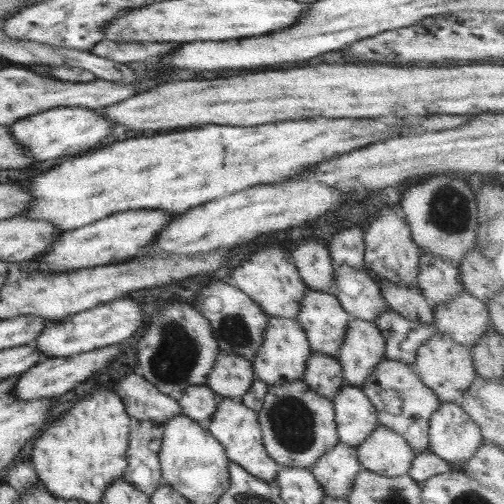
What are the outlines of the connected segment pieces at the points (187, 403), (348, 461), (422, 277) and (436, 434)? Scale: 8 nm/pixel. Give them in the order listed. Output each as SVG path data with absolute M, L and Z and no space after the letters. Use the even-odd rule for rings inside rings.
M201 384L200 386L189 386L184 390L178 402L182 408L182 415L206 425L216 411L218 397L207 384Z
M339 442L312 464L310 470L326 494L345 499L361 468L356 447Z
M421 252L417 286L424 298L434 309L465 291L459 267L452 266L451 260Z
M442 401L428 425L429 448L453 467L461 468L482 446L480 427L459 406Z

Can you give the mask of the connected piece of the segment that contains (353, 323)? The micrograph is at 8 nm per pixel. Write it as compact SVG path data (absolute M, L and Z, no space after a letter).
M352 317L337 354L342 366L343 381L363 388L378 364L385 360L385 341L374 321Z

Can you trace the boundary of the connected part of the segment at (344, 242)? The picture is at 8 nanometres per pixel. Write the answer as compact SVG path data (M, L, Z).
M348 228L334 234L328 242L329 255L336 264L351 266L356 270L367 269L365 266L363 242L364 228Z

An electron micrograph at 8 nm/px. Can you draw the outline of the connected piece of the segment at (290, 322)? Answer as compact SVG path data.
M268 317L268 326L262 335L262 347L254 357L253 372L255 378L264 381L269 386L301 380L306 369L306 361L310 359L311 348L306 333L298 324L296 318Z

